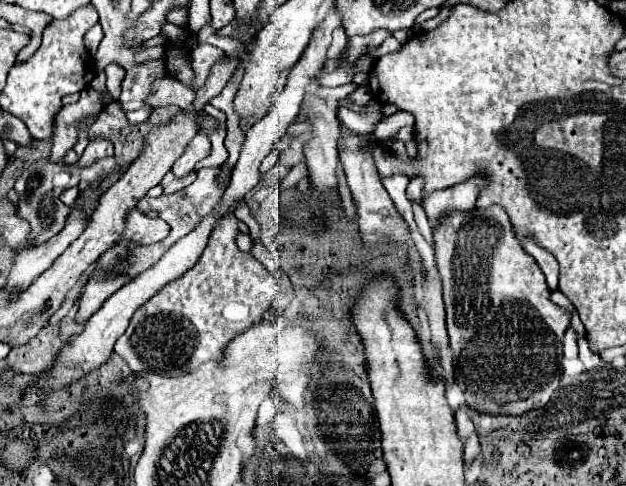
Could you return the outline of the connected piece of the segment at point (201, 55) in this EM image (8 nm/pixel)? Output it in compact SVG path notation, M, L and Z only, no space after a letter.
M200 45L200 49L194 49L192 53L192 69L194 70L194 83L202 87L206 83L206 77L210 75L210 67L214 61L222 57L222 51L212 45Z

